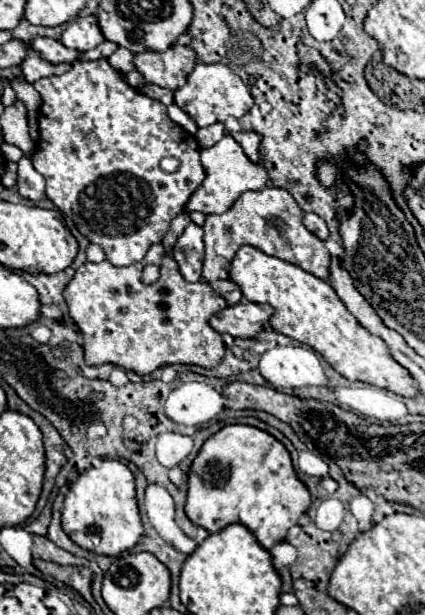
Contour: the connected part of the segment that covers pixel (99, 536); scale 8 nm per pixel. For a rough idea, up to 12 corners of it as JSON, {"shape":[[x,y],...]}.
{"shape":[[97,460],[71,484],[63,530],[119,556],[143,536],[135,478]]}

